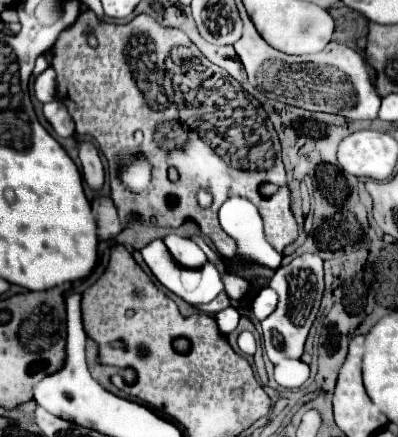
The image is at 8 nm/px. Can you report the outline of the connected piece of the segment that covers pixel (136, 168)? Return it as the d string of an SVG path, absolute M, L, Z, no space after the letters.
M138 157L132 165L126 165L120 169L120 179L126 183L126 187L134 193L140 193L150 183L150 165L144 157Z

